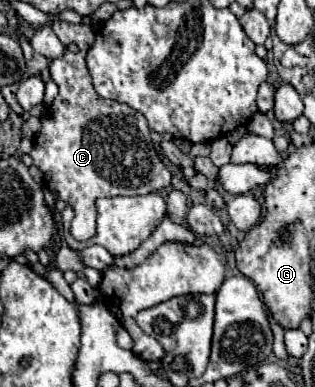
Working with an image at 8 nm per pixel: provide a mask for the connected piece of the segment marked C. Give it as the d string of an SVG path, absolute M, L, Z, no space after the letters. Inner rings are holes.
M66 49L66 53L50 63L52 79L56 81L60 93L56 95L54 103L48 107L46 115L42 117L42 129L34 139L34 149L30 153L34 165L42 171L44 183L50 189L56 189L58 199L66 201L74 209L72 219L72 235L78 241L88 241L96 233L97 211L94 201L98 197L114 197L114 195L144 195L152 191L166 189L172 183L172 173L162 163L152 139L150 129L144 115L138 115L132 107L116 101L102 99L94 87L90 73L86 69L86 53L78 51L72 53Z

